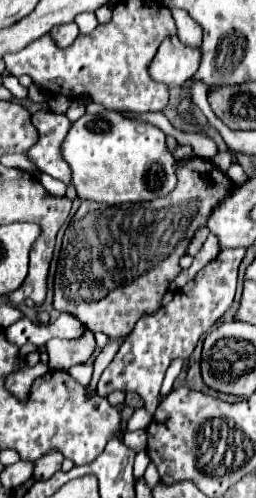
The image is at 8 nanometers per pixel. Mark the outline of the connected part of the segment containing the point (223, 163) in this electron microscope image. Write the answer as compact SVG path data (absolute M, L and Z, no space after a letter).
M232 150L219 151L213 158L212 163L223 173L226 173L232 162Z

